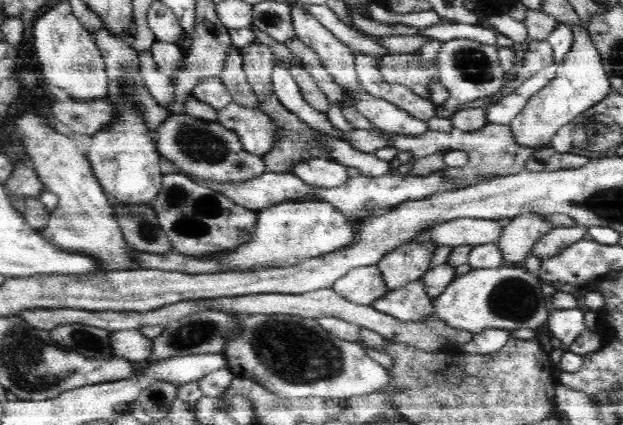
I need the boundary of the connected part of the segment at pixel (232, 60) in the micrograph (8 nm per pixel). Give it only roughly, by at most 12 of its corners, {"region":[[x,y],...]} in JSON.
{"region":[[238,47],[228,49],[219,76],[233,103],[259,109],[247,81]]}

